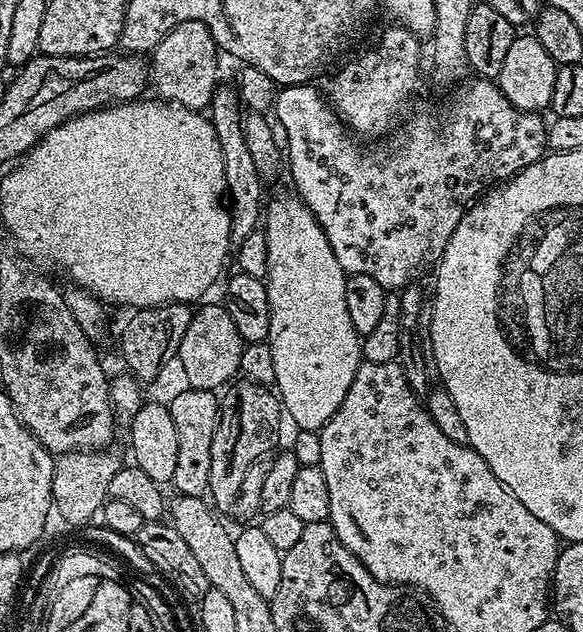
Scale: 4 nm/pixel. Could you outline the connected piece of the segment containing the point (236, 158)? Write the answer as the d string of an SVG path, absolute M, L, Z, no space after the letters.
M216 87L209 105L209 119L213 130L217 134L217 142L221 142L221 158L225 162L225 207L229 214L229 234L232 245L237 246L249 238L261 224L261 217L265 212L265 199L263 200L263 187L265 181L257 174L257 166L249 154L249 145L245 143L245 130L243 117L245 109L241 103L238 91L234 87Z

